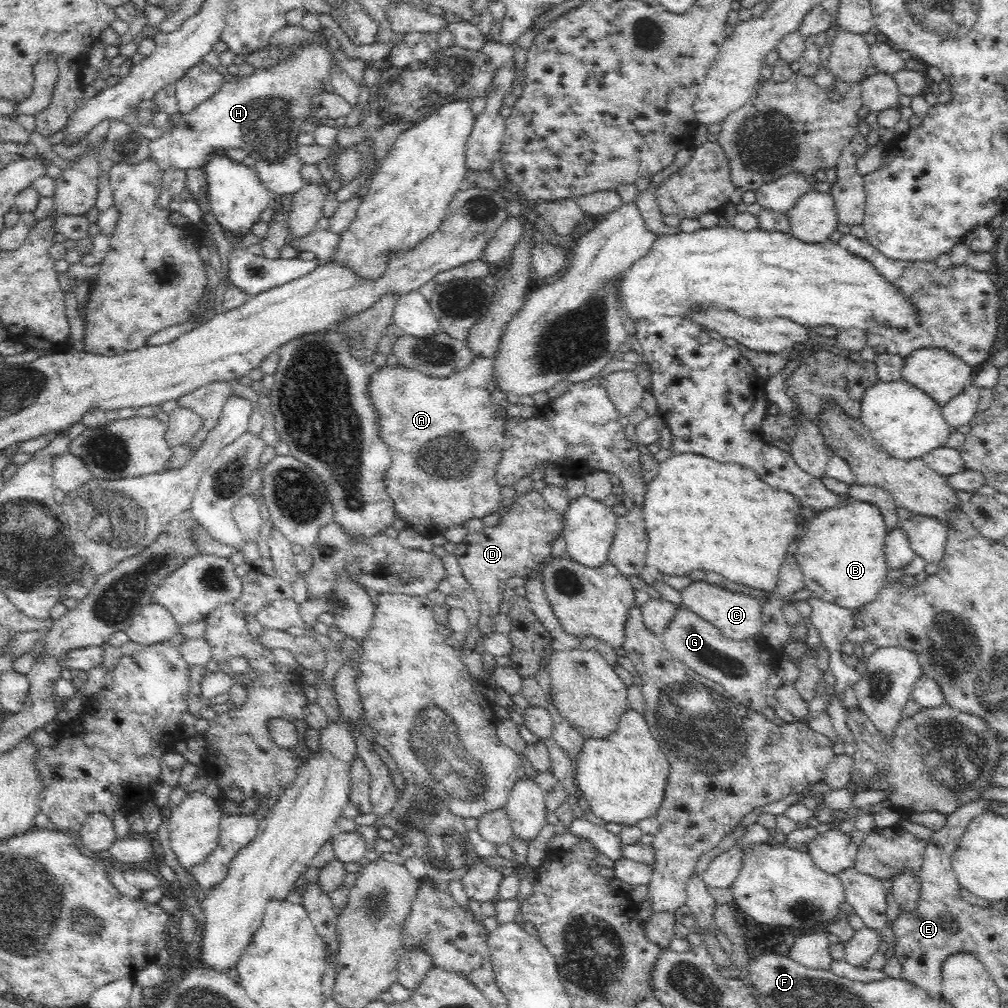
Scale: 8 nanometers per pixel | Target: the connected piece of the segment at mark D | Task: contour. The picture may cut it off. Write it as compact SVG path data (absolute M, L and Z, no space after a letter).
M533 490L524 495L516 494L504 516L496 526L484 526L481 532L469 532L462 542L454 544L453 555L457 558L465 580L480 602L480 632L488 636L494 632L492 614L504 599L508 578L529 577L534 570L550 559L552 542L563 534L563 516L544 501L542 492Z

